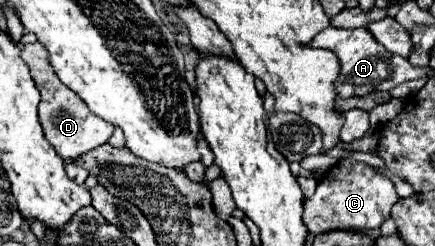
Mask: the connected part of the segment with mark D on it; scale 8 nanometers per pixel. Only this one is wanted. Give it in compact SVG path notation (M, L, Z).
M40 42L24 44L22 46L22 60L30 66L30 74L36 82L36 88L42 94L42 100L38 106L38 116L40 116L40 124L44 128L44 136L54 146L54 150L58 152L58 156L62 160L66 160L66 162L76 160L82 154L108 142L108 138L114 132L114 126L110 122L102 120L100 116L96 116L94 112L90 112L88 106L80 100L80 96L76 96L68 86L64 86L60 82L54 68L50 66L50 54Z

